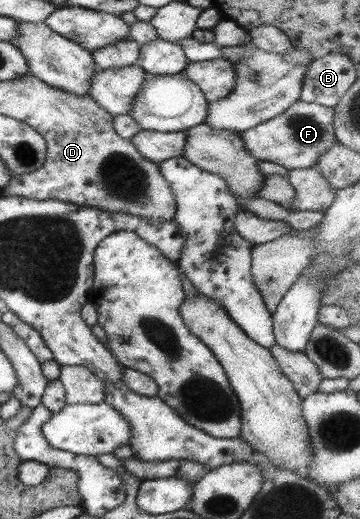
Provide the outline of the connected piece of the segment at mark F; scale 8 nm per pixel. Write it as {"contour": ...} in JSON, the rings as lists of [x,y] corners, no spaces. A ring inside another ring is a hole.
{"contour":[[[296,101],[277,117],[247,129],[242,133],[241,141],[245,151],[254,159],[271,161],[287,170],[312,168],[318,157],[336,143],[333,135],[333,109],[316,103]]]}

